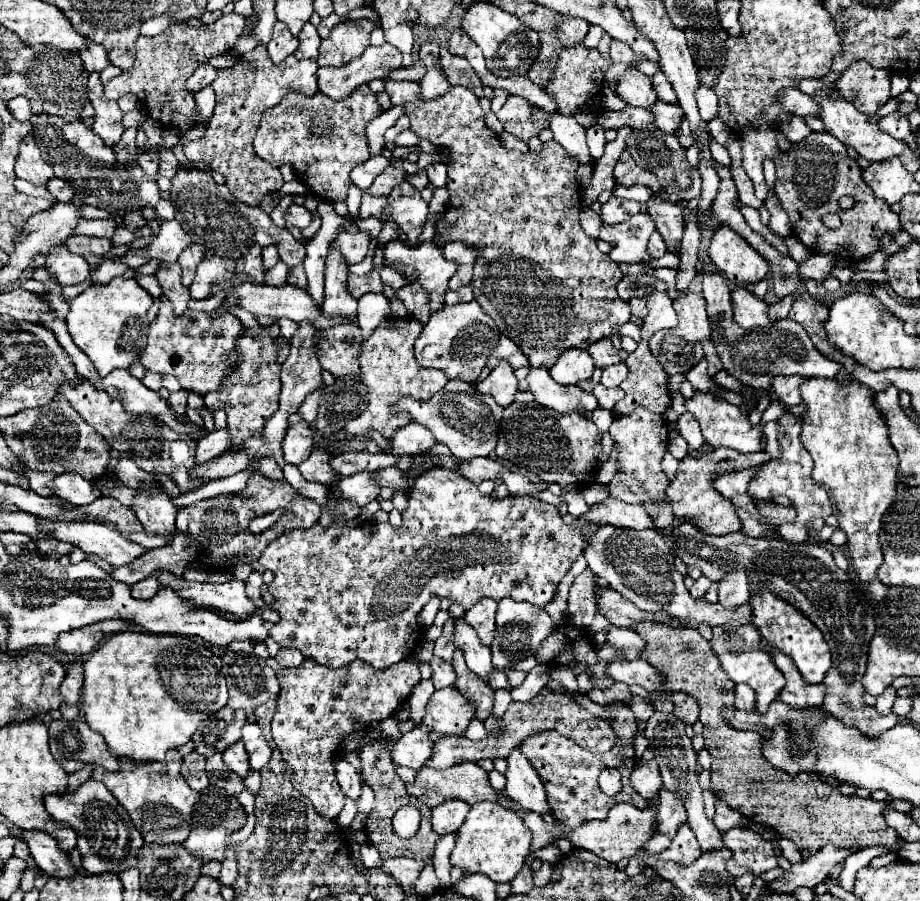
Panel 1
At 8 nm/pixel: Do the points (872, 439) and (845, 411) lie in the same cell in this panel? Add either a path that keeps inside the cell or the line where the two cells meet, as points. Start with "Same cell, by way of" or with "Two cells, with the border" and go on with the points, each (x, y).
Same cell, by way of (857, 426)

